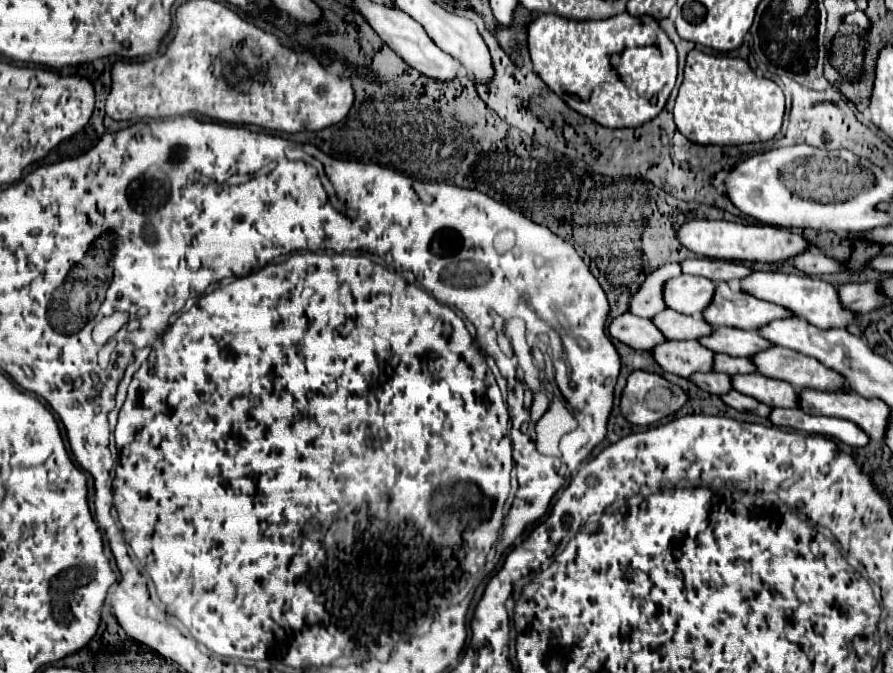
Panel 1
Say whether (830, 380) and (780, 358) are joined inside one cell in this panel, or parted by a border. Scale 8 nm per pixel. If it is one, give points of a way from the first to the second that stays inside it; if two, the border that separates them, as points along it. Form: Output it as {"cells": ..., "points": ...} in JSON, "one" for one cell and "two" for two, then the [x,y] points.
{"cells":"one","points":[[811,383]]}

